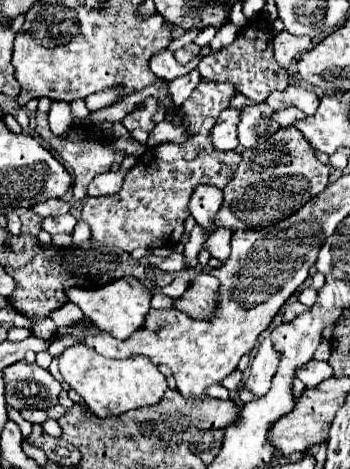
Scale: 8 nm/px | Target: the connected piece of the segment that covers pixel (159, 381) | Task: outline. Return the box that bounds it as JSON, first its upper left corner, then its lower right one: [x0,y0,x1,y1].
[60,344,168,416]

